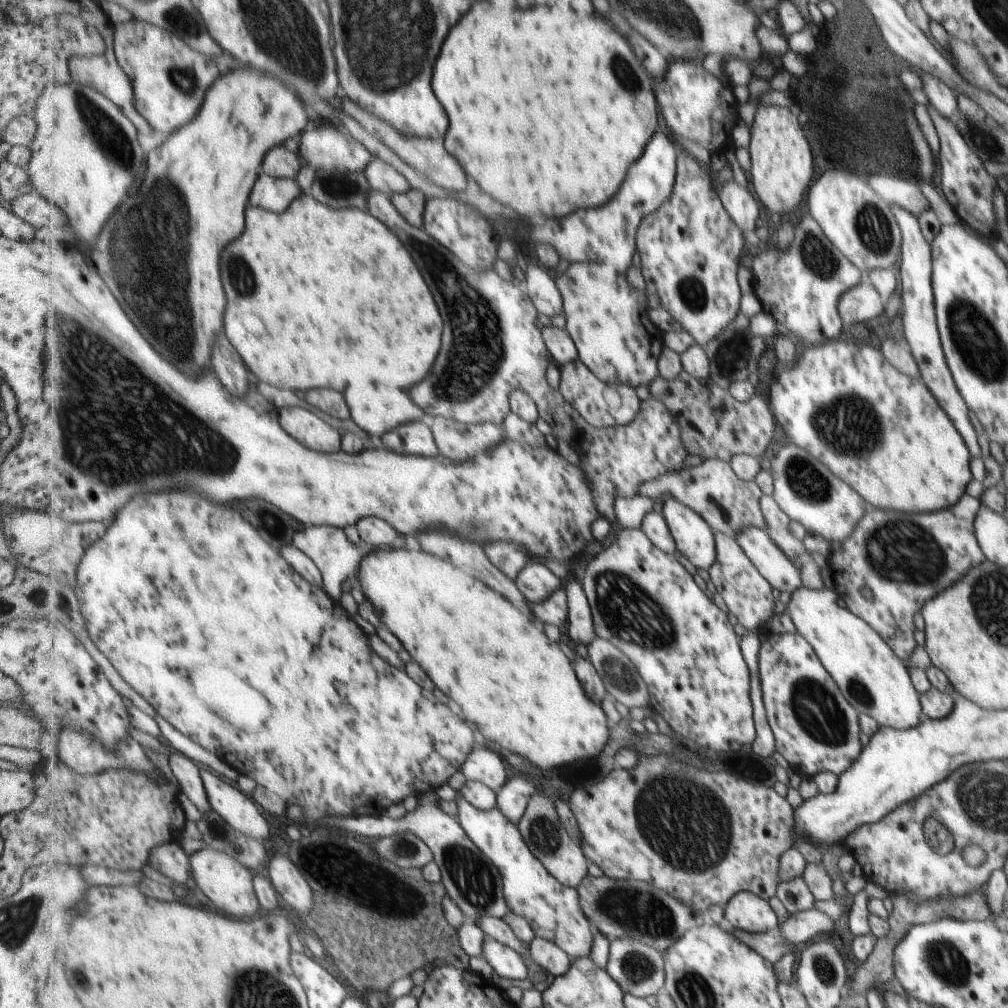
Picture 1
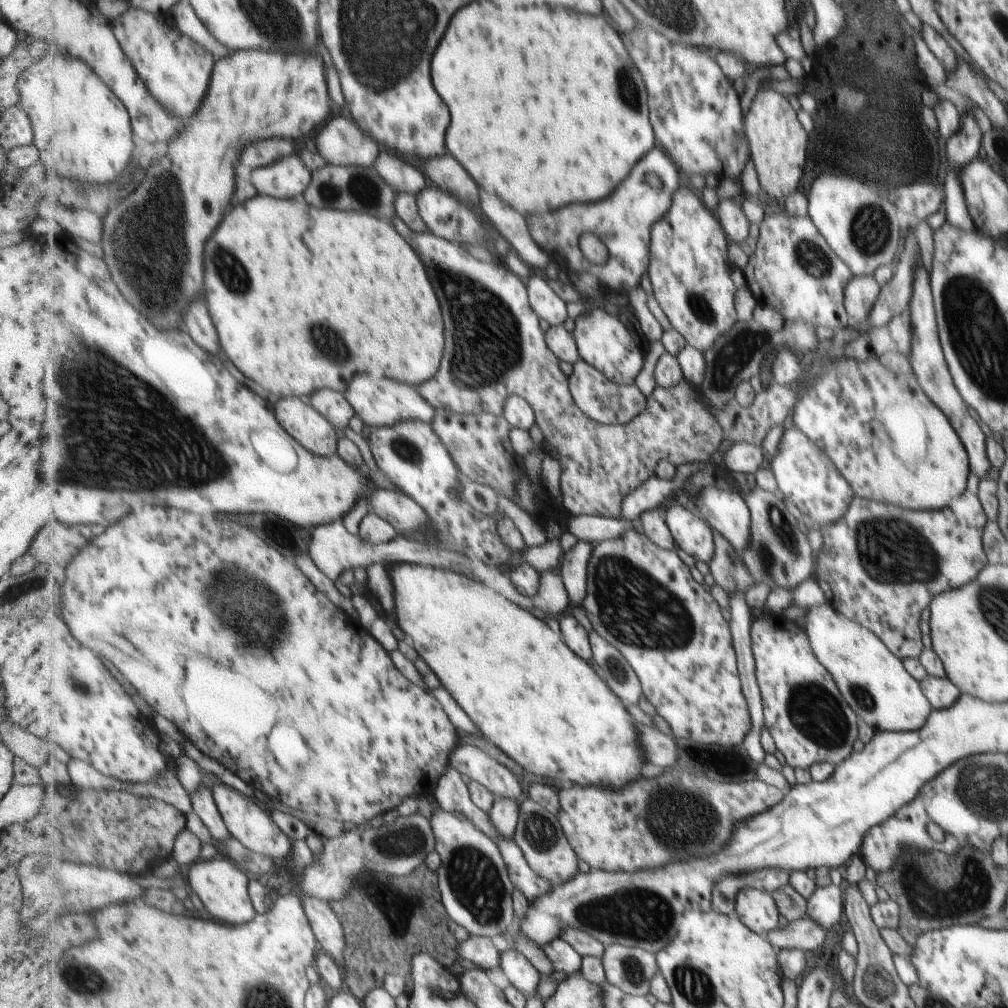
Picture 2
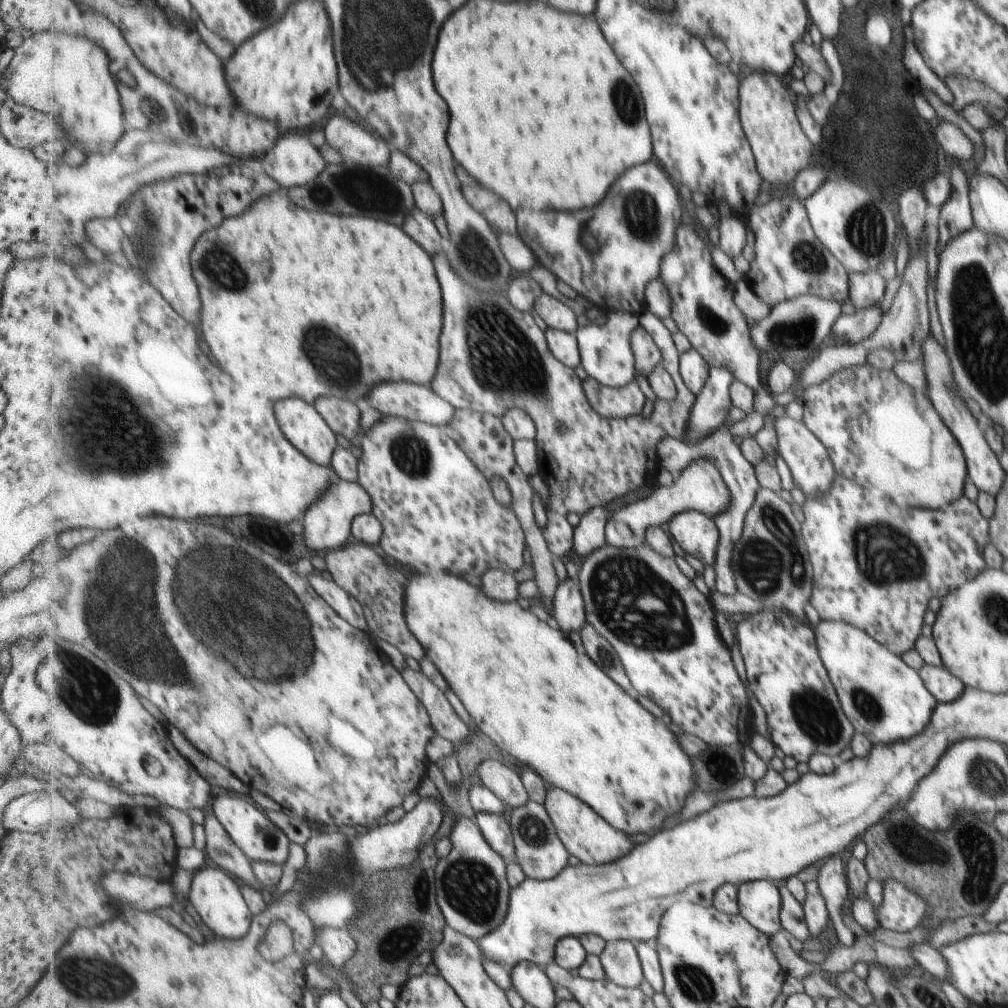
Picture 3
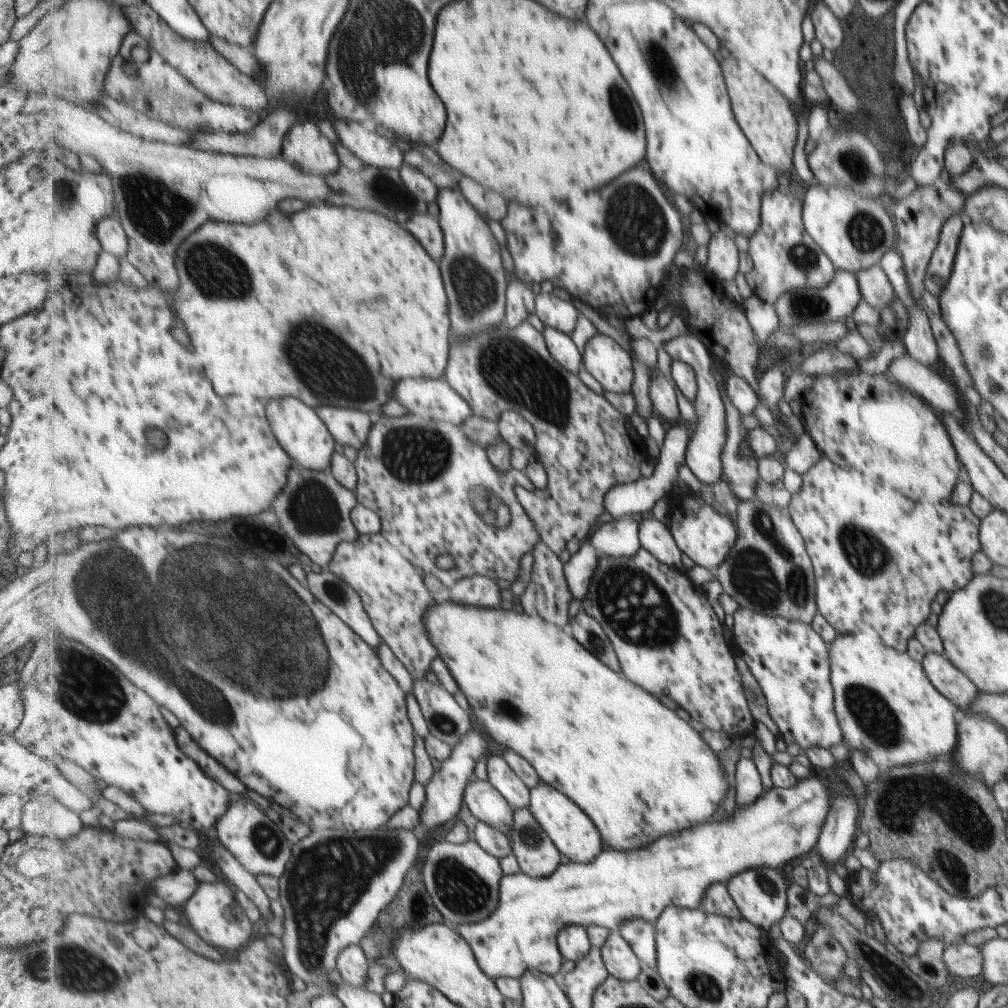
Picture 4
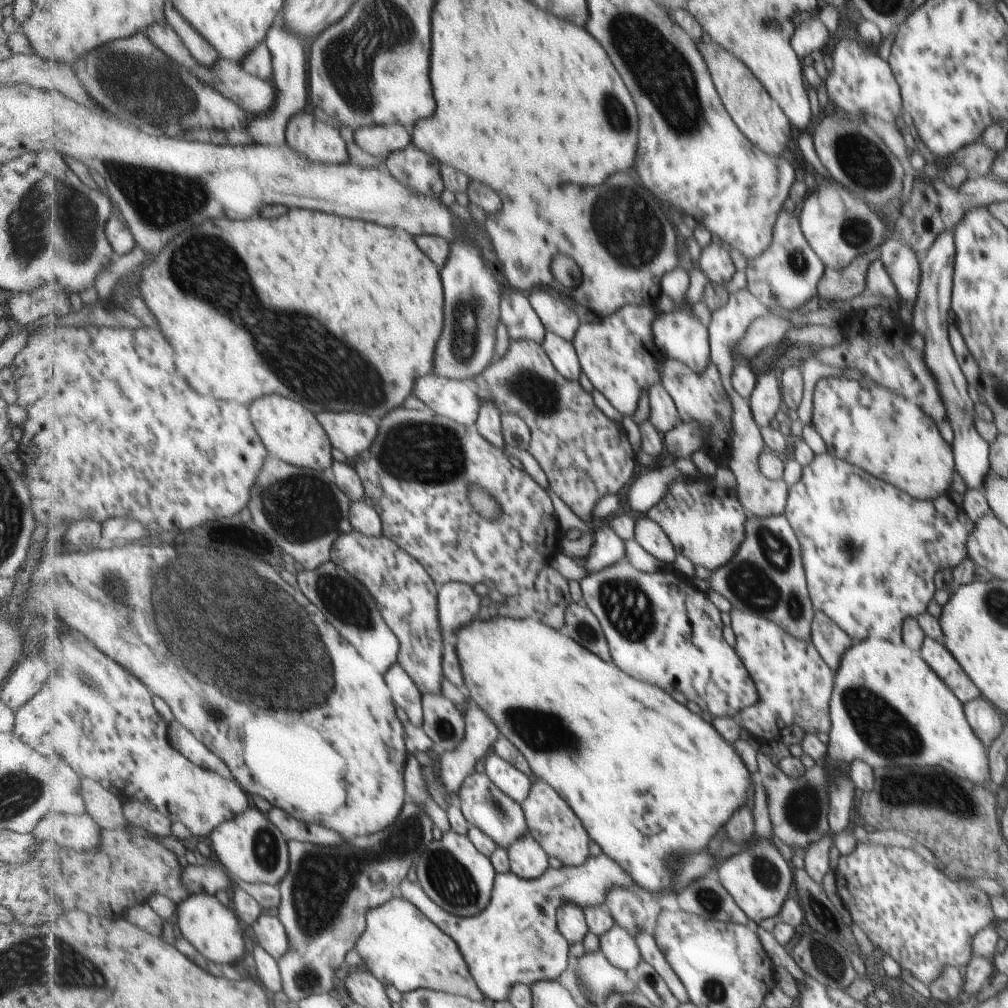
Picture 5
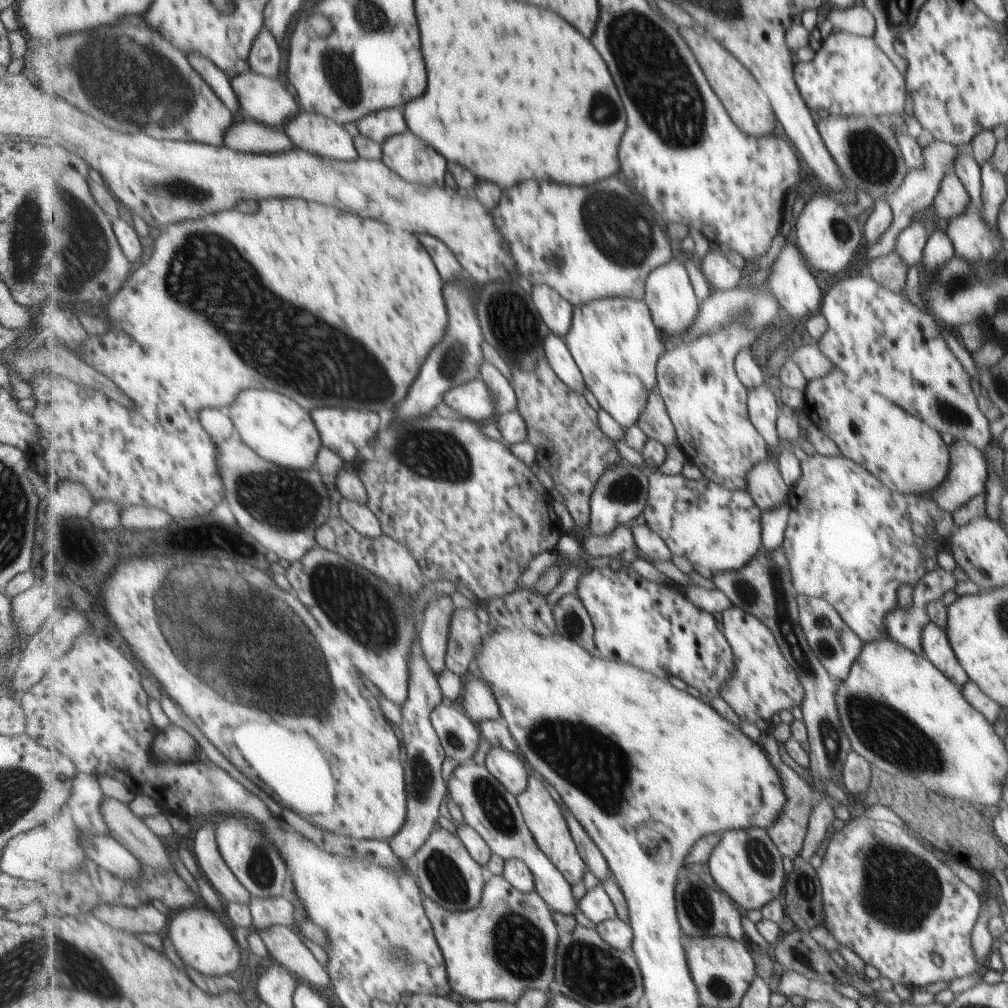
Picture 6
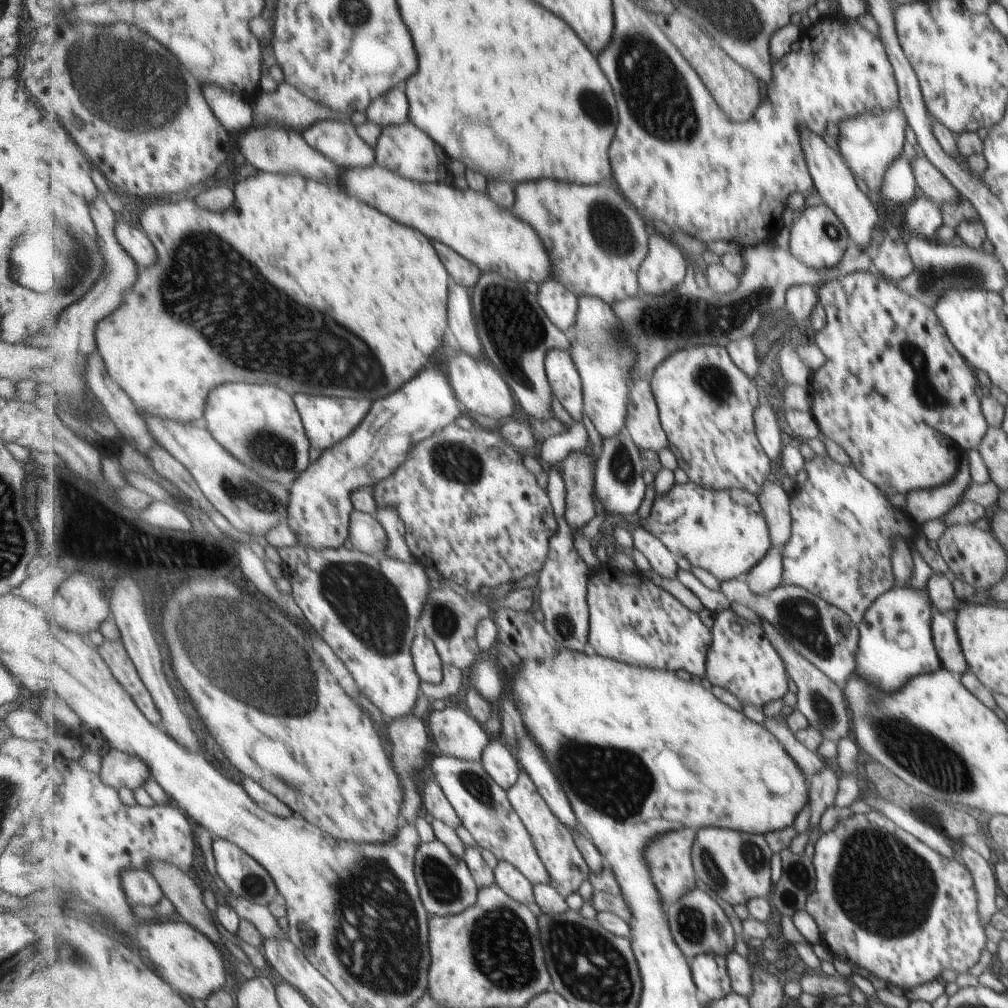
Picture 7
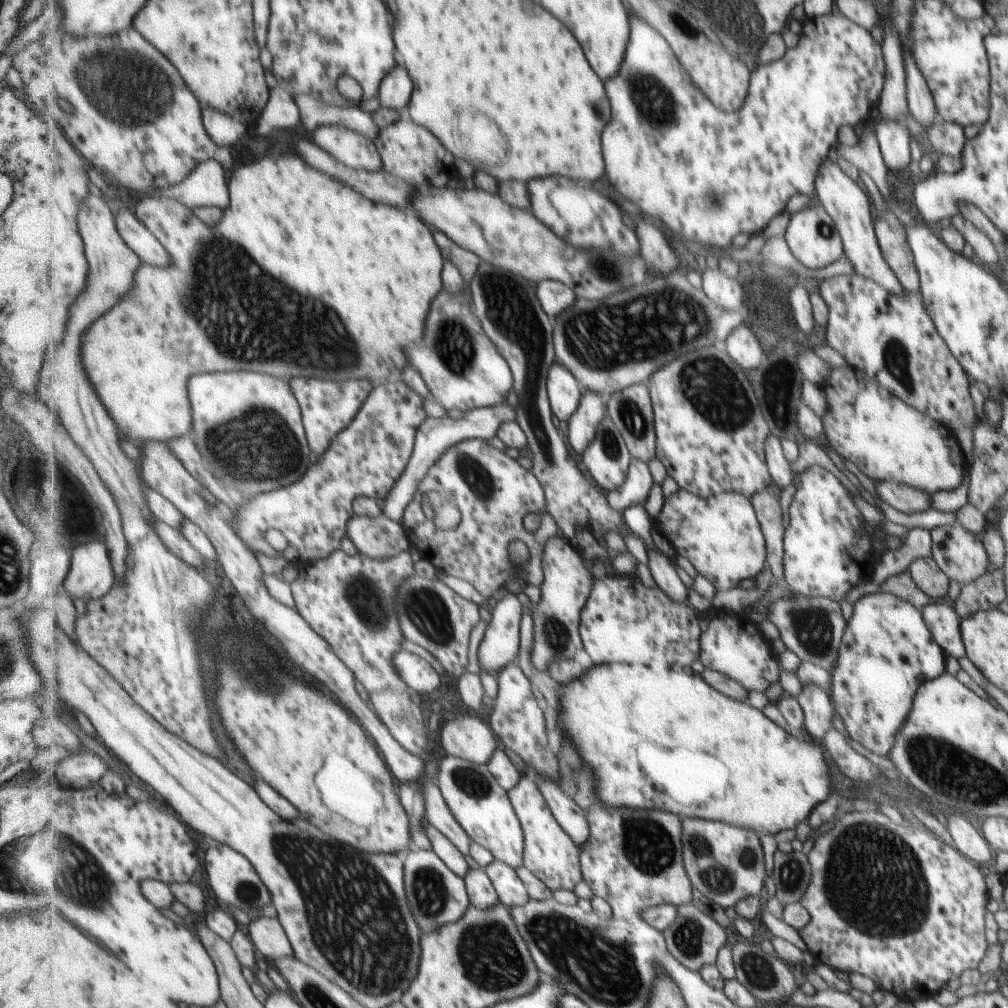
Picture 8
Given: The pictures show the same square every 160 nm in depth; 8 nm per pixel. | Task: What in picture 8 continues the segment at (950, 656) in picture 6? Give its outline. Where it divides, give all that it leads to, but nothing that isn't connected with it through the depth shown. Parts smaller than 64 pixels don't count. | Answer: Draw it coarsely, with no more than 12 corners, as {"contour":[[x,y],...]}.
{"contour":[[947,605],[921,609],[945,656],[965,656],[960,618]]}

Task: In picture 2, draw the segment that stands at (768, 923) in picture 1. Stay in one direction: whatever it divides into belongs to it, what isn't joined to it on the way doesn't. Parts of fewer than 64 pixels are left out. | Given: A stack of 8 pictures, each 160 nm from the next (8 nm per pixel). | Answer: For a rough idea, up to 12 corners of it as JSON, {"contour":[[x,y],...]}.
{"contour":[[741,887],[734,916],[755,934],[777,927],[767,891]]}

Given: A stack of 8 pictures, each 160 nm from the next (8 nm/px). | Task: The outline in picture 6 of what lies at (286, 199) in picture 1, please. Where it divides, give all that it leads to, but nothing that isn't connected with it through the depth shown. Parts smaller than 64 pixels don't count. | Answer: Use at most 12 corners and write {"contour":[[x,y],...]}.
{"contour":[[301,112],[285,130],[301,150],[336,161],[360,157],[343,125]]}

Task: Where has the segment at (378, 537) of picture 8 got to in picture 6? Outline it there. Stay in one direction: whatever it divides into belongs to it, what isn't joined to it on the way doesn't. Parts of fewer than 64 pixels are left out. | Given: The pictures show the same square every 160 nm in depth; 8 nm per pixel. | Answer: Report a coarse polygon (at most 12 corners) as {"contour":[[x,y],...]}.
{"contour":[[343,498],[340,516],[364,537],[384,536],[369,506]]}

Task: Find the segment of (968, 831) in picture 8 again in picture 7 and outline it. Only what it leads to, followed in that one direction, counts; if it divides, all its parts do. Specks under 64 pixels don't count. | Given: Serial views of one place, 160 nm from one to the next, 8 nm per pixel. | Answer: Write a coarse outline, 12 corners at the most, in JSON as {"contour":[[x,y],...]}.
{"contour":[[962,846],[959,856],[977,887],[978,920],[990,924],[995,914],[991,863]]}

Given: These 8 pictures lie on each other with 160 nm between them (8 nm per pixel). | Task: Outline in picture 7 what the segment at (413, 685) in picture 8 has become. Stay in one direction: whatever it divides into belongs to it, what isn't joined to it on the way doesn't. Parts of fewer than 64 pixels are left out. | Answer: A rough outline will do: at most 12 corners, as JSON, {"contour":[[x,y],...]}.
{"contour":[[423,630],[412,645],[420,679],[441,684],[442,656]]}

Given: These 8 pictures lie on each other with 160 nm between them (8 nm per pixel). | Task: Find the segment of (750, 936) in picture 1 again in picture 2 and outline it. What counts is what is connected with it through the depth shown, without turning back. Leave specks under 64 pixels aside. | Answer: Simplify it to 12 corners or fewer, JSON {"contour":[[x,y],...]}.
{"contour":[[805,916],[766,934],[775,950],[809,953],[824,930]]}

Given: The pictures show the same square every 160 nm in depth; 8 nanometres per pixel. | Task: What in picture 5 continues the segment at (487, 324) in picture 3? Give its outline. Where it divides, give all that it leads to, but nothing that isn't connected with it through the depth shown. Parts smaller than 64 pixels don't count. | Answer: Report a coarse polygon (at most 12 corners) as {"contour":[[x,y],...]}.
{"contour":[[510,342],[480,400],[530,426],[549,488],[595,527],[637,476],[627,432],[544,346]]}

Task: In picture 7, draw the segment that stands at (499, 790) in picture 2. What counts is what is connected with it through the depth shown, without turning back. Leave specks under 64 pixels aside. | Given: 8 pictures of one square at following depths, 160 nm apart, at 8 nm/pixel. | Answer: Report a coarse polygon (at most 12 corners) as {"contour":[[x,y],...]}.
{"contour":[[504,739],[482,756],[487,772],[508,791],[523,768]]}

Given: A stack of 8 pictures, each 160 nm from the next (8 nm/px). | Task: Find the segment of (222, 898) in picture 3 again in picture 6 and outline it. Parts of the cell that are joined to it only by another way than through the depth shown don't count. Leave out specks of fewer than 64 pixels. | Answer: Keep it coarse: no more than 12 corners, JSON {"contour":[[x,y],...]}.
{"contour":[[223,912],[175,913],[166,934],[185,964],[235,972],[241,952]]}

